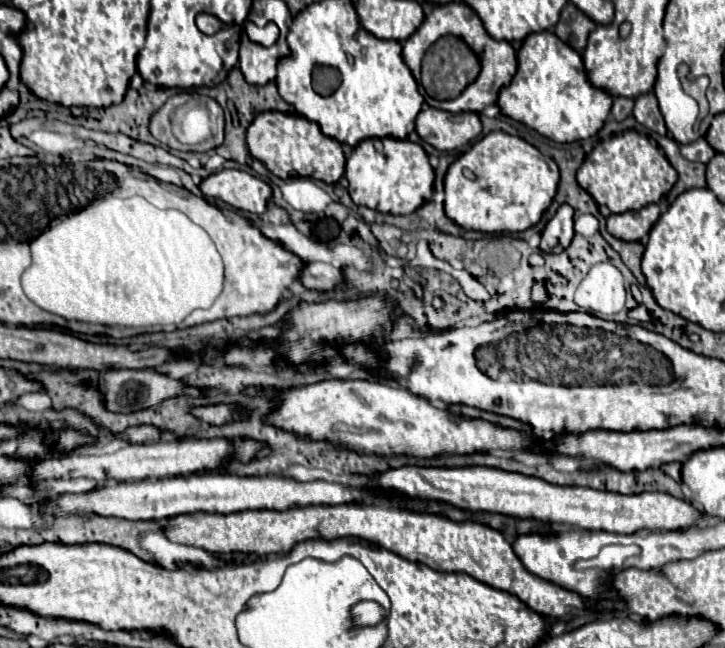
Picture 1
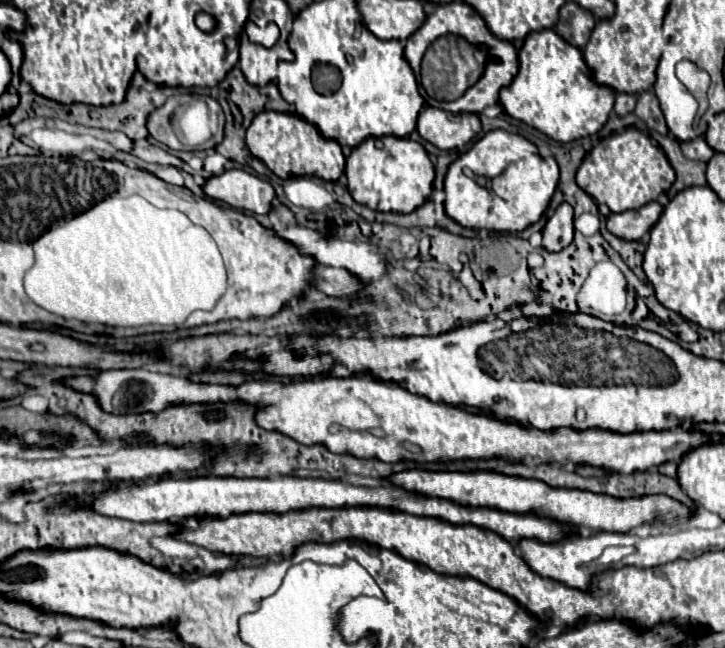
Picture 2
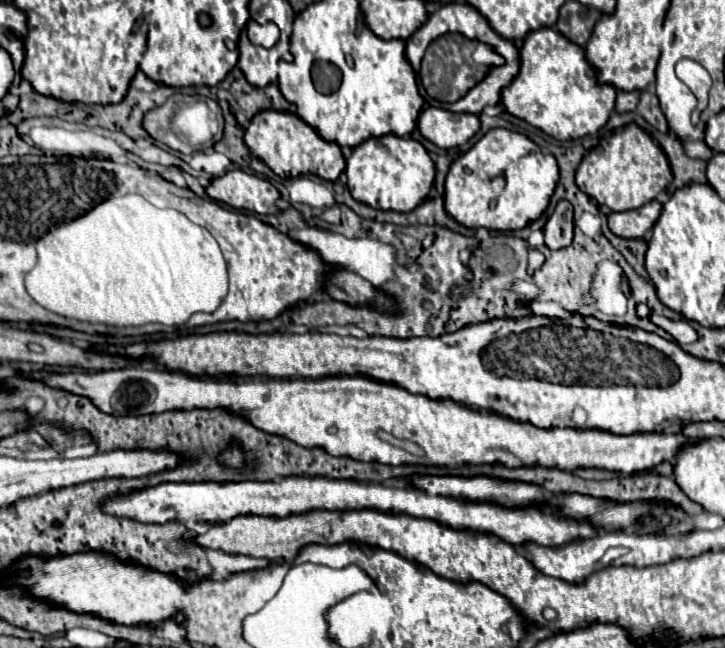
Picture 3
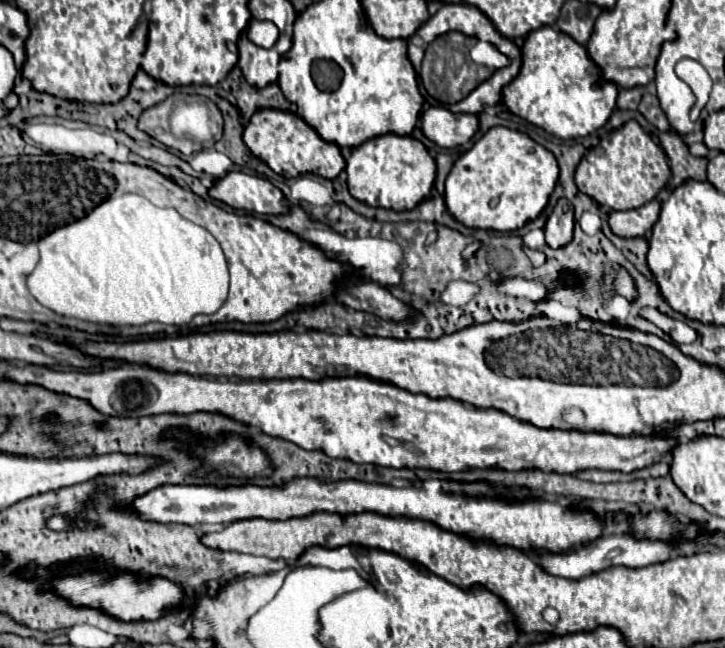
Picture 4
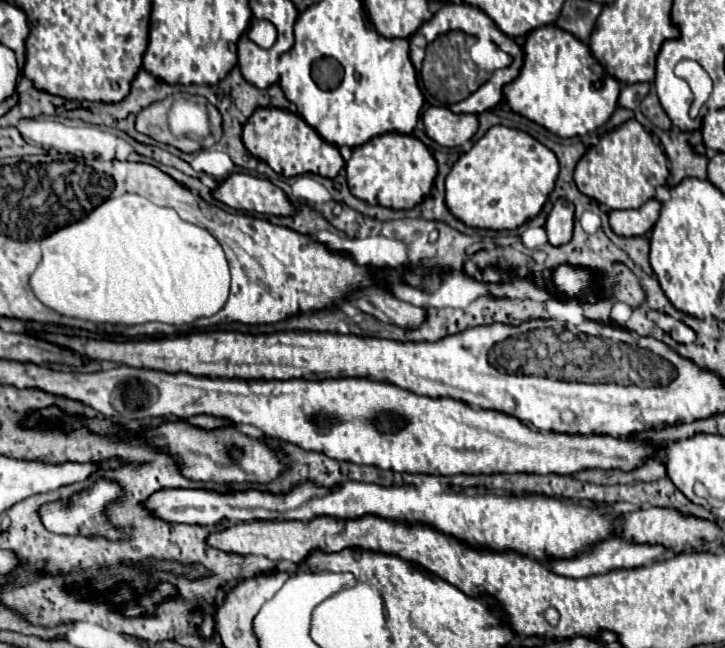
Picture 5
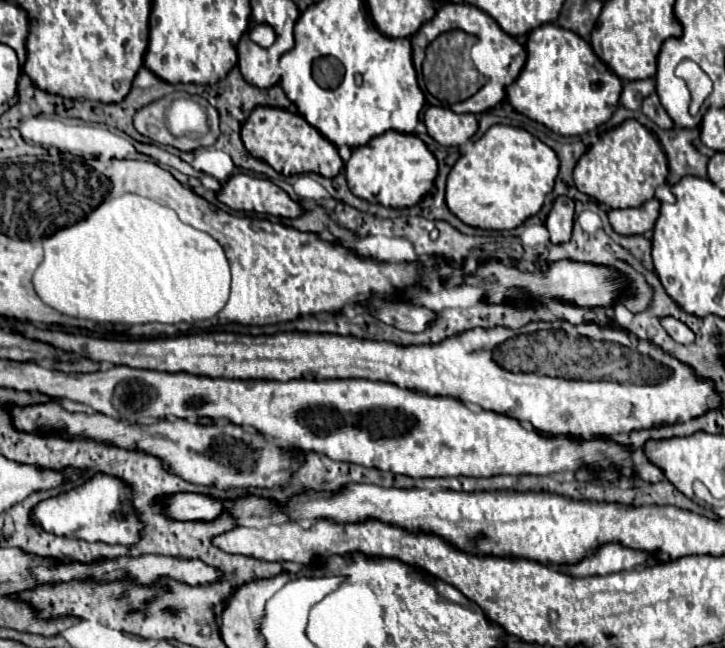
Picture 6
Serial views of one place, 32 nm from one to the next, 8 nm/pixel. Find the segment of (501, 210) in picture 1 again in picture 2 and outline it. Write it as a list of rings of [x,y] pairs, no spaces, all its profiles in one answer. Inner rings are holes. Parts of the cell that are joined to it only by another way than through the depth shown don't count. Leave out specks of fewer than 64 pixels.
[[[490,130],[484,138],[480,138],[466,154],[456,158],[444,180],[444,208],[446,214],[462,224],[464,228],[486,228],[492,232],[520,232],[530,224],[538,222],[542,212],[548,208],[550,198],[558,184],[558,164],[552,156],[540,156],[538,148],[520,134],[510,134],[506,130]]]

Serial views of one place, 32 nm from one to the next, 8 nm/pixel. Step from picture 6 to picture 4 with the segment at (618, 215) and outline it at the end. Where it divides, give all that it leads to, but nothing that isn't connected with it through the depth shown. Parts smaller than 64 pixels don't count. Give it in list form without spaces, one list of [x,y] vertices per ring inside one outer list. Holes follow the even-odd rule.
[[[650,200],[644,206],[634,210],[610,212],[610,228],[616,236],[622,236],[622,238],[644,236],[658,220],[658,214],[660,214],[660,202]]]

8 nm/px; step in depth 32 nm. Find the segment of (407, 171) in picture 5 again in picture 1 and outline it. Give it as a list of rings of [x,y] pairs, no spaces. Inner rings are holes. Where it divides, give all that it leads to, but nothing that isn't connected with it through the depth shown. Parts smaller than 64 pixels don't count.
[[[368,138],[362,140],[346,160],[348,192],[354,204],[368,206],[378,212],[410,214],[432,198],[434,170],[424,148],[410,140]]]

